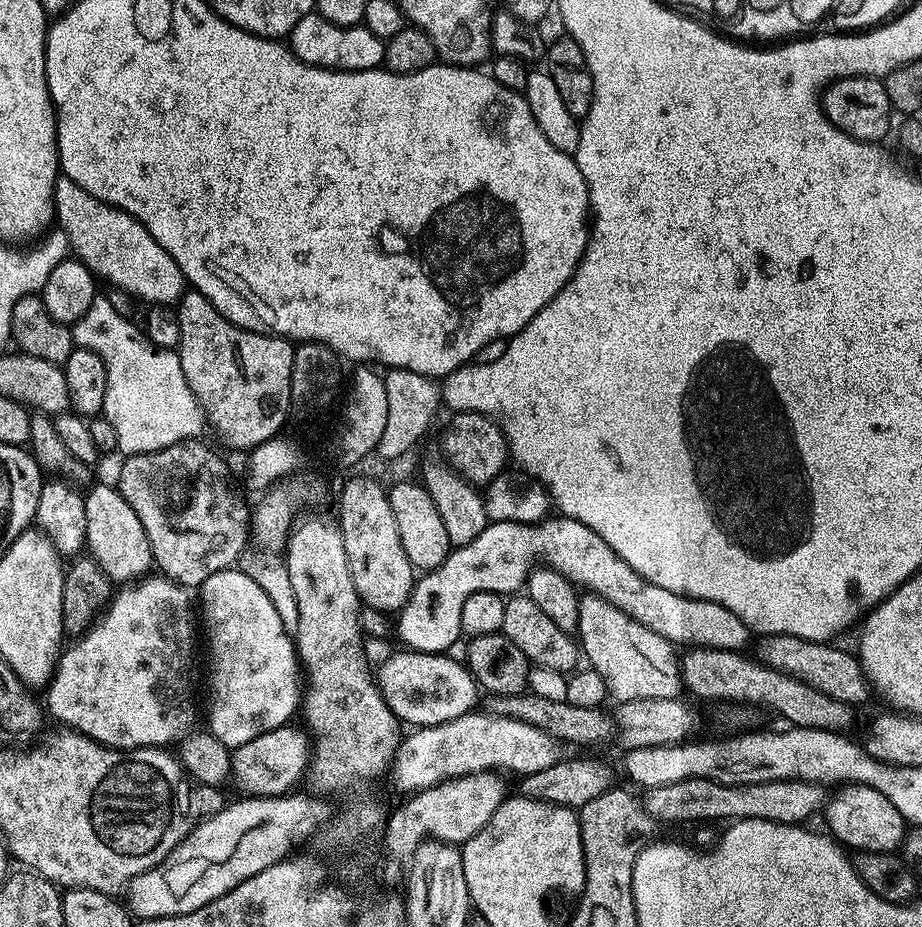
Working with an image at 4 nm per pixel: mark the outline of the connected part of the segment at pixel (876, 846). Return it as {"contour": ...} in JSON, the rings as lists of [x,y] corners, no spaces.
{"contour":[[[850,784],[839,789],[836,797],[829,799],[826,804],[828,812],[827,831],[845,849],[857,848],[857,853],[886,852],[895,853],[905,842],[906,821],[894,805],[878,790],[865,784]]]}

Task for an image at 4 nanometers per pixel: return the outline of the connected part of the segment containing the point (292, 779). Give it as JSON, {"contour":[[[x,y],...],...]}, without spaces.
{"contour":[[[283,726],[270,730],[252,738],[244,745],[238,745],[231,749],[231,775],[245,788],[249,797],[253,796],[283,796],[291,793],[292,788],[300,780],[300,775],[306,772],[310,764],[310,740],[307,735],[303,736],[293,726]]]}

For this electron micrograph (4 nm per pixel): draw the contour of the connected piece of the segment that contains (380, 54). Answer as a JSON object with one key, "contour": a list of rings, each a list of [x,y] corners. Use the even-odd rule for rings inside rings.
{"contour":[[[319,14],[302,18],[298,26],[294,26],[294,30],[288,33],[286,43],[303,64],[315,68],[331,68],[334,72],[361,72],[384,64],[385,41],[379,40],[368,28],[343,28],[331,24]]]}

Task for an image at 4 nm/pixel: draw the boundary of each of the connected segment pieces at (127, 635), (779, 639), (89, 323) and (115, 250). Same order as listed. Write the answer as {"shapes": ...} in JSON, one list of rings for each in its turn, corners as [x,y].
{"shapes":[[[[155,575],[137,579],[111,597],[99,619],[77,639],[81,640],[61,651],[56,671],[46,685],[53,718],[61,720],[65,729],[87,736],[105,748],[164,748],[184,740],[194,728],[192,659],[196,656],[198,620],[192,617],[192,600],[184,593],[187,591],[176,581]]],[[[765,635],[761,640],[764,641],[760,644],[758,660],[765,666],[800,679],[814,690],[821,691],[830,698],[838,698],[838,702],[853,706],[867,702],[870,681],[864,675],[864,667],[853,653],[851,656],[844,648],[831,648],[831,643],[803,640],[797,636]]],[[[97,294],[94,302],[90,302],[90,310],[82,314],[76,323],[71,325],[72,343],[77,348],[94,350],[106,366],[106,398],[104,399],[103,419],[114,426],[114,434],[118,434],[117,449],[125,457],[135,456],[137,452],[157,452],[175,444],[195,441],[206,429],[204,409],[190,390],[186,378],[182,374],[180,357],[175,351],[157,350],[147,339],[132,336],[136,328],[104,297]]],[[[60,178],[56,181],[54,216],[59,231],[66,234],[69,249],[75,259],[85,264],[92,275],[101,281],[132,284],[148,276],[144,284],[132,284],[128,288],[130,295],[145,300],[148,306],[172,306],[184,295],[186,281],[178,262],[174,262],[165,248],[130,214],[100,203],[73,180]]]]}

